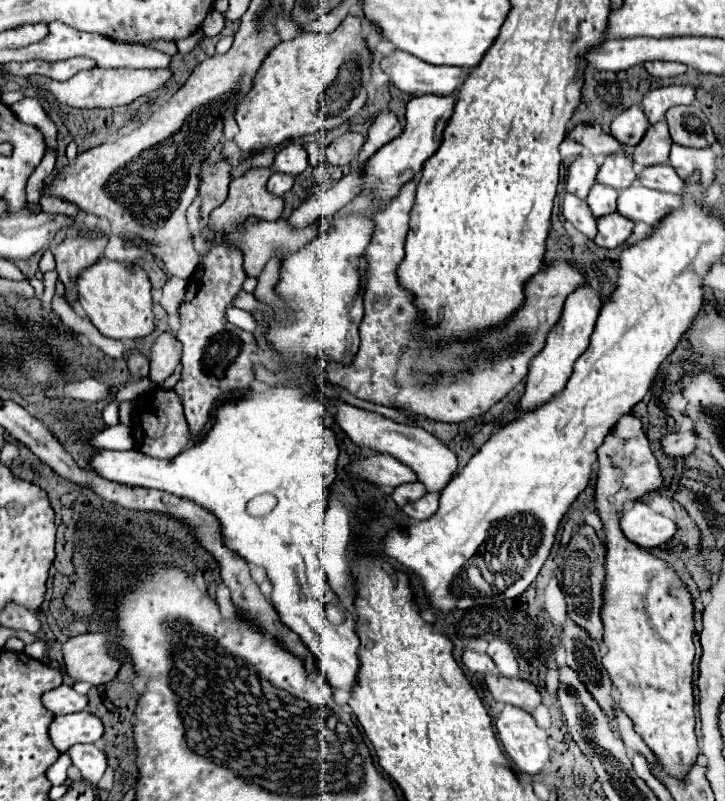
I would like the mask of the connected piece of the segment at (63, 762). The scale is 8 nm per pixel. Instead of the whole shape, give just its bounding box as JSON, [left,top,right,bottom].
[47,755,71,785]

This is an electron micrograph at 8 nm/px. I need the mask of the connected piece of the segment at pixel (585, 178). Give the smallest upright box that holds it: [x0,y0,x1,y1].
[567,157,599,199]

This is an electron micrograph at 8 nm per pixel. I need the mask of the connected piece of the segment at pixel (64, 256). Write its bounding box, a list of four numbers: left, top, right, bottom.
[53,235,107,307]

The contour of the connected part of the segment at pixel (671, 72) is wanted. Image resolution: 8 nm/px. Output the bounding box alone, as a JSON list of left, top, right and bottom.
[645,61,687,77]

